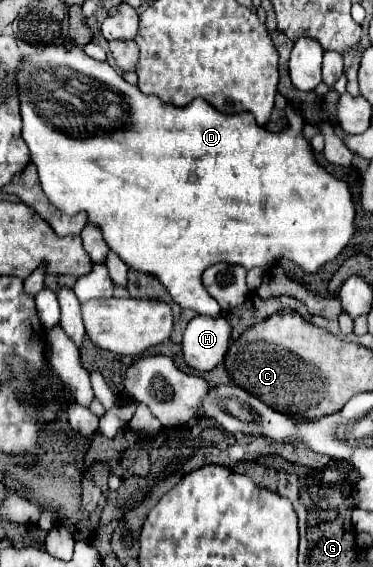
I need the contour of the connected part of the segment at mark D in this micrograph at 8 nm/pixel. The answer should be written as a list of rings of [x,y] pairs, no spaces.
[[[44,47],[32,55],[24,55],[22,67],[16,75],[16,85],[18,85],[18,99],[20,99],[20,113],[22,113],[22,139],[26,141],[30,153],[32,153],[32,163],[38,169],[40,175],[40,185],[46,197],[54,207],[60,211],[74,215],[80,211],[86,211],[88,223],[100,227],[104,241],[108,247],[132,269],[154,275],[170,293],[172,301],[178,303],[182,309],[192,309],[202,315],[216,317],[220,315],[219,304],[206,291],[202,285],[202,273],[206,267],[214,263],[230,263],[230,265],[244,265],[246,269],[252,267],[262,267],[266,269],[272,265],[276,259],[290,259],[296,265],[300,265],[308,273],[316,273],[324,263],[332,261],[344,247],[346,243],[354,237],[354,203],[352,195],[348,191],[348,185],[330,173],[326,173],[312,155],[310,143],[302,135],[304,121],[296,109],[288,109],[288,129],[282,133],[270,133],[264,127],[260,127],[250,113],[238,113],[238,115],[224,115],[216,111],[210,103],[204,99],[194,99],[188,103],[188,107],[172,107],[164,105],[162,99],[156,95],[144,95],[136,85],[130,85],[118,75],[106,61],[94,61],[88,57],[80,47]]]

